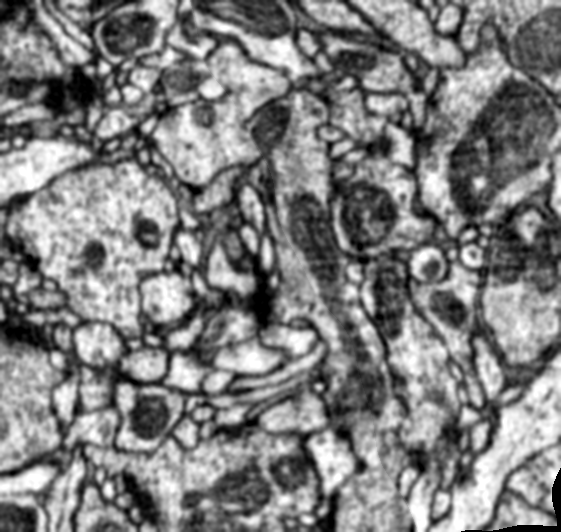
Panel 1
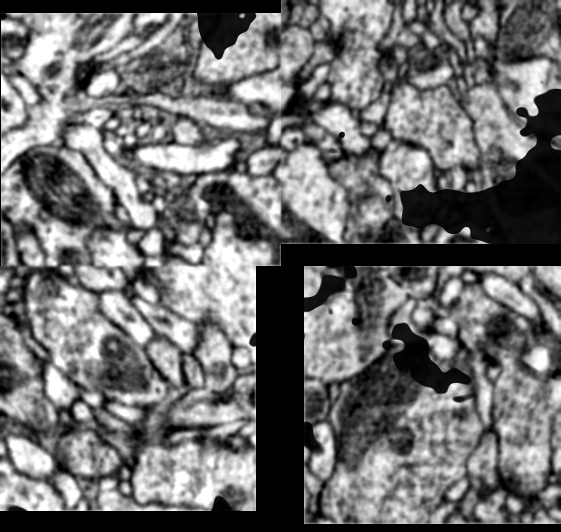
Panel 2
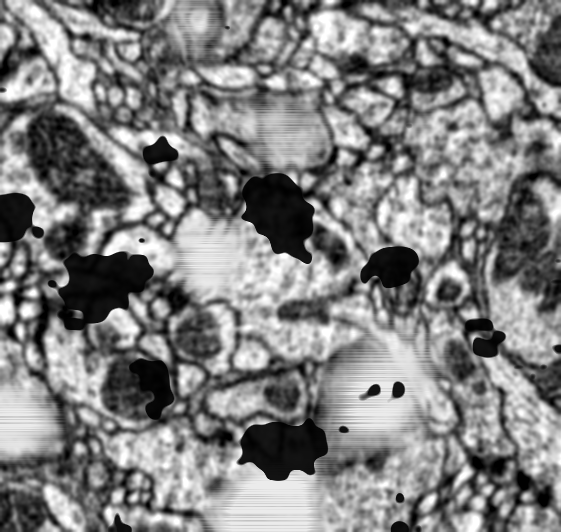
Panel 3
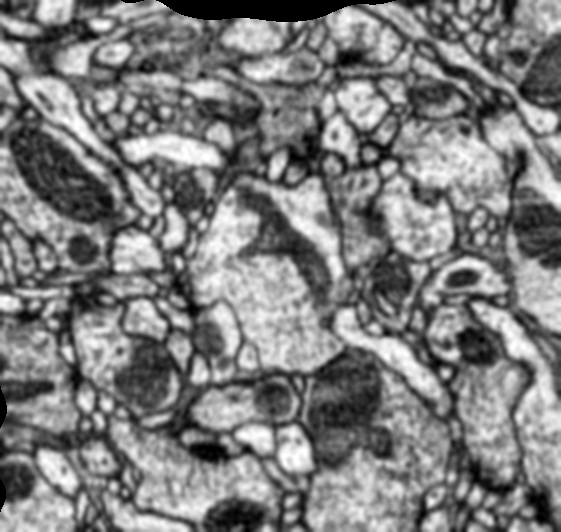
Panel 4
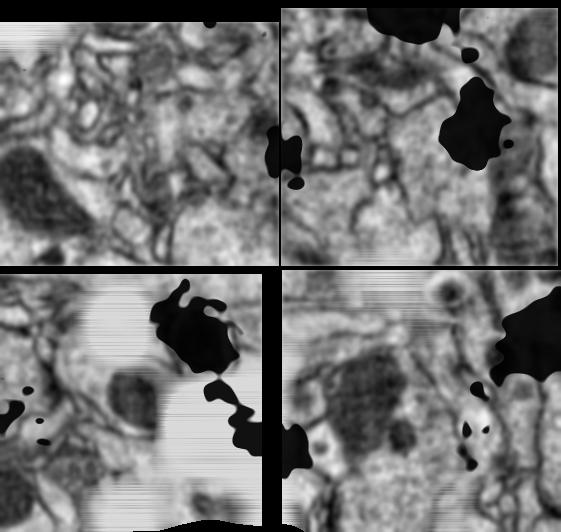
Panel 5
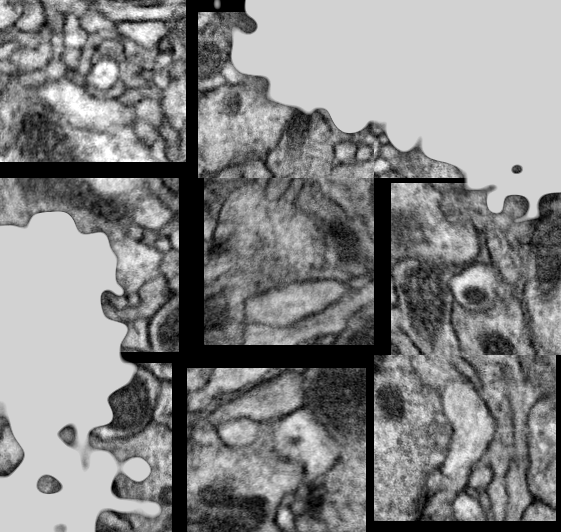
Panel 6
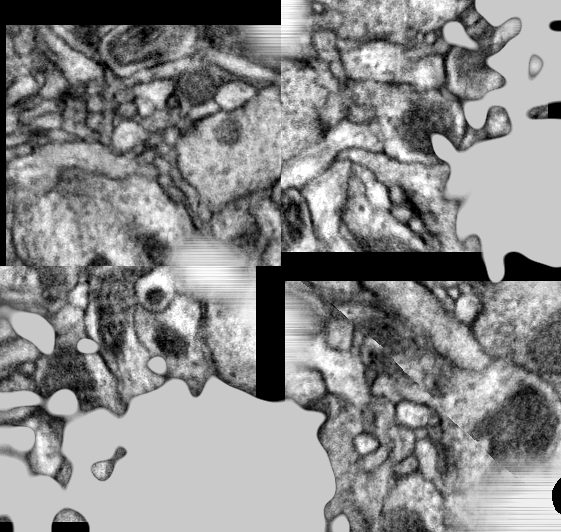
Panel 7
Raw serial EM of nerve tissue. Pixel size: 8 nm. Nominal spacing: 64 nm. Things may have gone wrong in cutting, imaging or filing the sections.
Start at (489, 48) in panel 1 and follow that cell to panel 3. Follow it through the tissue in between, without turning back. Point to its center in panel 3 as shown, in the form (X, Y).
(461, 159)

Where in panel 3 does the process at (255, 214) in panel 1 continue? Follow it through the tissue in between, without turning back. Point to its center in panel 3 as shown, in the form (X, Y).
(240, 156)

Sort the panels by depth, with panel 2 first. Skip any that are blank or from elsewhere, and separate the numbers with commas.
2, 4, 3, 5, 6, 7, 1

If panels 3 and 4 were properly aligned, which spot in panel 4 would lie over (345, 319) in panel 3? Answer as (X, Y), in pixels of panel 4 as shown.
(327, 334)

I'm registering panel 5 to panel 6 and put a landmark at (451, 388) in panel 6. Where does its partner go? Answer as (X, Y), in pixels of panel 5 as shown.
(467, 410)

